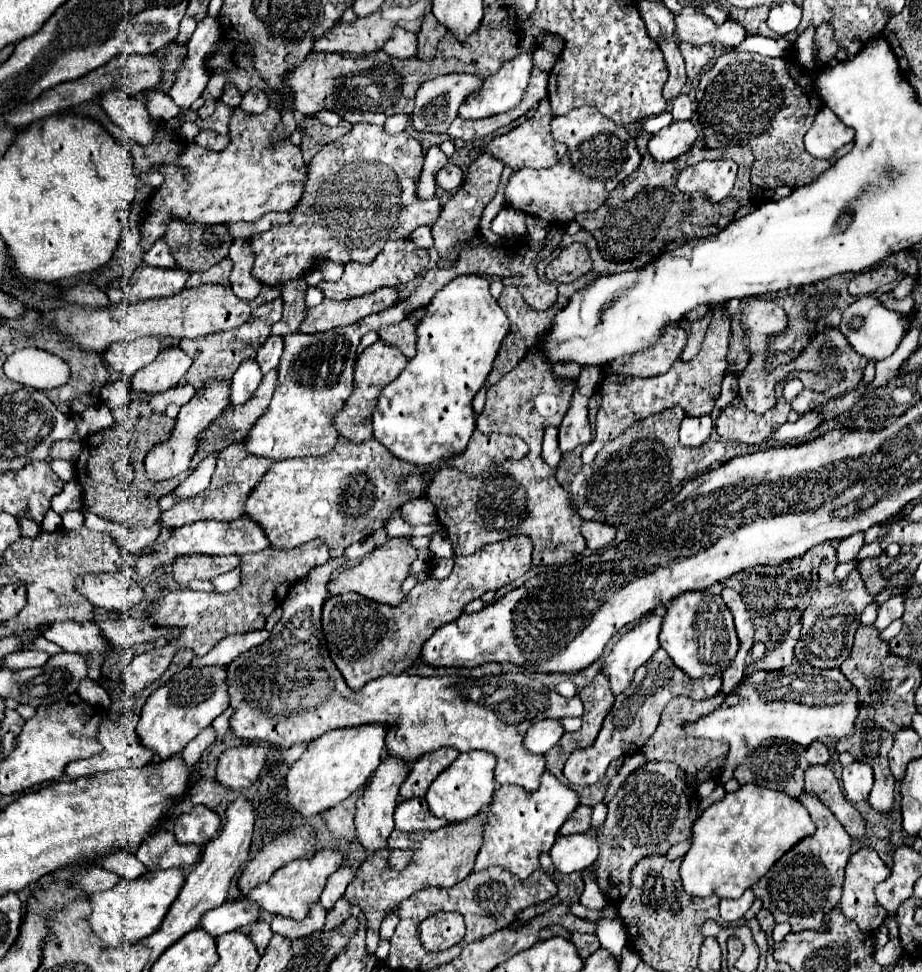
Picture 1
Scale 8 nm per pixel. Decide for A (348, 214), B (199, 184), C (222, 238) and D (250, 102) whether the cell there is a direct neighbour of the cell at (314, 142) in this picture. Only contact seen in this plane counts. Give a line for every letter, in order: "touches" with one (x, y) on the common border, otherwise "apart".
A: touches (329, 142)
B: touches (302, 156)
C: apart
D: apart

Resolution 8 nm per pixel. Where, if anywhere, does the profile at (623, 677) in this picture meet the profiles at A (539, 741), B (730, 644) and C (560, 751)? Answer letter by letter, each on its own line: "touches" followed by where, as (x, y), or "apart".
A: apart
B: touches (659, 632)
C: touches (608, 683)

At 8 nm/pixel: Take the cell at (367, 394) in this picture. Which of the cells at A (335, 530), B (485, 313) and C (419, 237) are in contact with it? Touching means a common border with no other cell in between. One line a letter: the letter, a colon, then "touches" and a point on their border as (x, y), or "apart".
A: touches (354, 441)
B: touches (378, 396)
C: apart

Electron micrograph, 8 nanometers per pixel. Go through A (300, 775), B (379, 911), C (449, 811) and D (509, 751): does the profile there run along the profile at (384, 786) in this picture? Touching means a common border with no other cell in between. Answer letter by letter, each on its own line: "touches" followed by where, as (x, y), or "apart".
A: touches (374, 770)
B: touches (387, 843)
C: apart
D: touches (398, 757)

